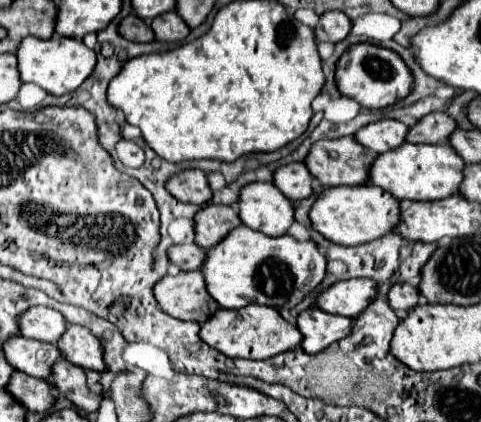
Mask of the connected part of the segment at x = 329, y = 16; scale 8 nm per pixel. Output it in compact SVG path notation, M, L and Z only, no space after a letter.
M336 10L324 12L320 16L318 26L314 28L316 38L320 42L334 42L334 44L346 40L346 36L350 34L350 30L352 30L352 20L346 14L340 14Z

